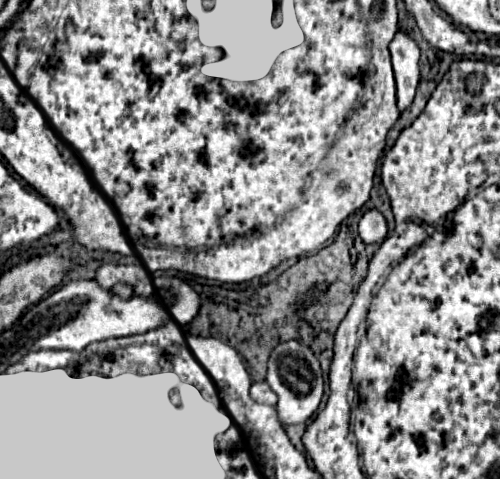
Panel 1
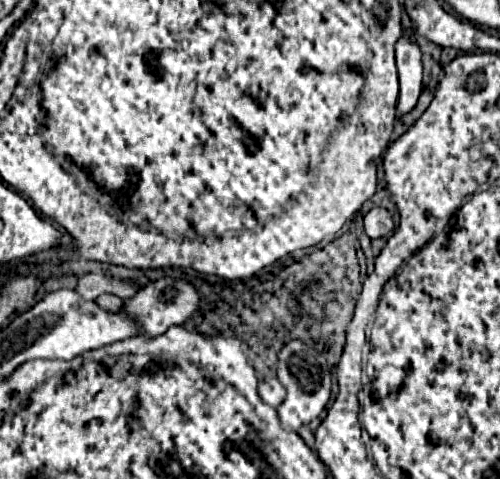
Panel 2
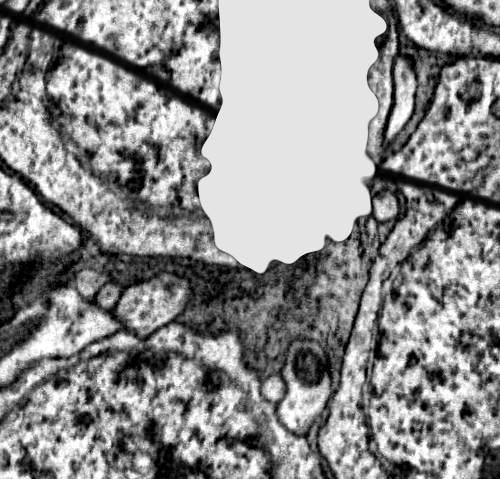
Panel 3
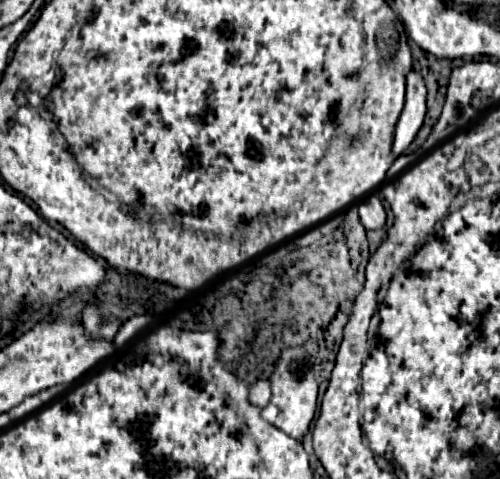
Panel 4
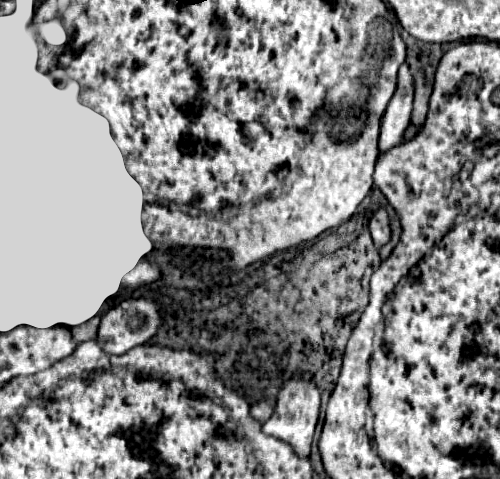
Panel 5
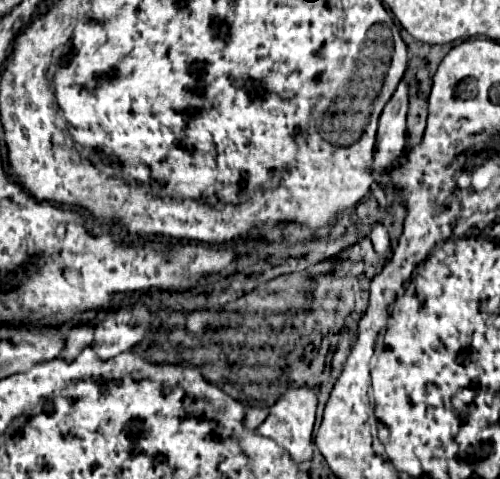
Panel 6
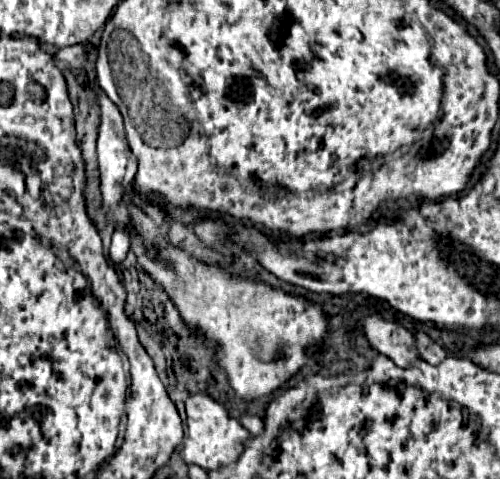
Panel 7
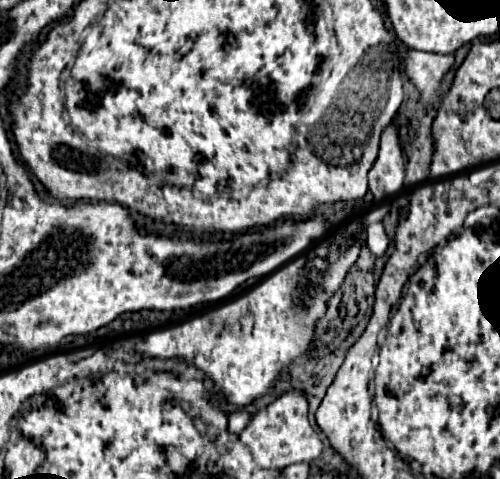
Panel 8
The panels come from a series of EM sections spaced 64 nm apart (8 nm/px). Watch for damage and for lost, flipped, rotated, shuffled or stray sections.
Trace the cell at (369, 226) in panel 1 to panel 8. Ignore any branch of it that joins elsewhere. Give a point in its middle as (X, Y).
(378, 241)

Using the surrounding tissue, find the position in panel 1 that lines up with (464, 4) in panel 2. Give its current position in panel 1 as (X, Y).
(461, 6)

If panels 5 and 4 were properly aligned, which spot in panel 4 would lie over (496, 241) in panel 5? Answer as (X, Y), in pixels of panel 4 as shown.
(493, 236)

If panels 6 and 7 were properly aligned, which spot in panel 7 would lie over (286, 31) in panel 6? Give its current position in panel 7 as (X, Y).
(213, 31)

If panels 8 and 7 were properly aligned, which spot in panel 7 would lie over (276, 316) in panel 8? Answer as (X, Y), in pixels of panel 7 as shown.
(219, 327)

